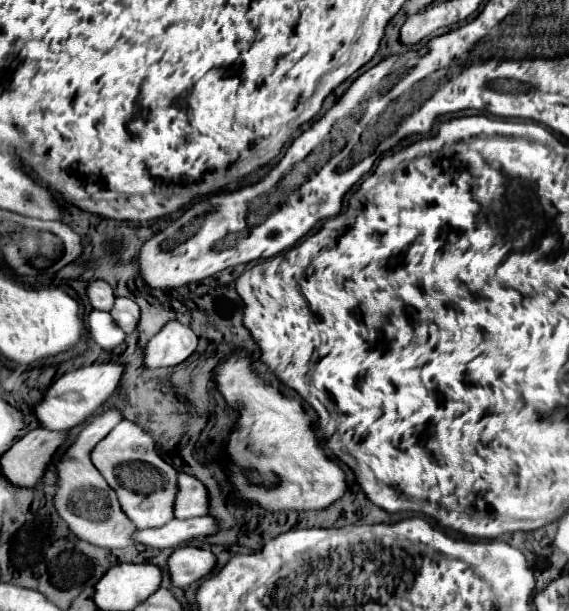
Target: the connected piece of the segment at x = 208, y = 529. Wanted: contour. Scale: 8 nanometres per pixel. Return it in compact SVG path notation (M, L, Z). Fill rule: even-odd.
M209 515L203 517L193 517L193 519L171 519L169 523L155 527L155 529L137 529L131 539L135 543L143 543L147 547L155 549L175 549L181 543L195 539L195 537L205 537L207 533L215 533L217 521Z

